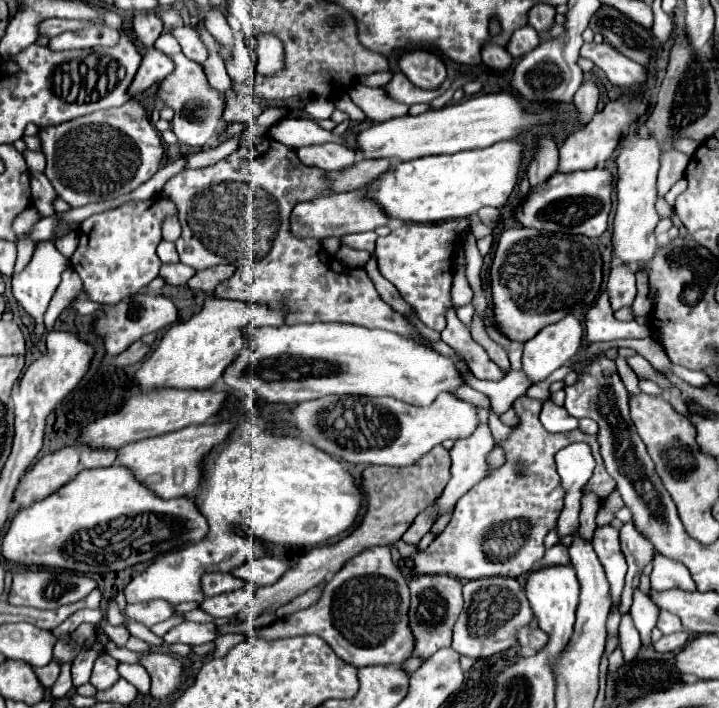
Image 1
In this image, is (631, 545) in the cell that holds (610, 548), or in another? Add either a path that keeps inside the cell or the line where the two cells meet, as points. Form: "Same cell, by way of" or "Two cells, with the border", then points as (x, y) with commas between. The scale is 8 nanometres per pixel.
Two cells, with the border (618, 606), (621, 602), (621, 594), (625, 586), (625, 578), (628, 571), (626, 557), (624, 556), (624, 553), (621, 549), (619, 529)

